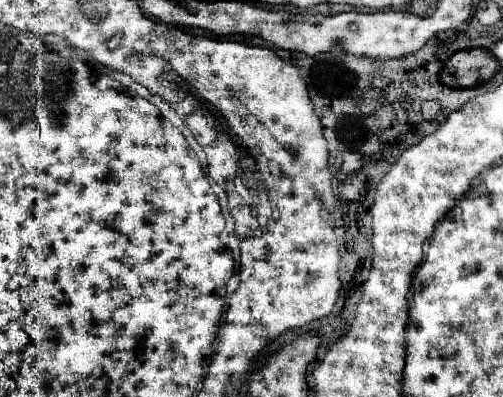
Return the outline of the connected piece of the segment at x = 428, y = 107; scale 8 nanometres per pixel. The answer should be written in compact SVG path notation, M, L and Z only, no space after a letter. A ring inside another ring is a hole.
M438 100L422 102L422 120L432 122L432 120L436 120L440 116L440 112L442 112L442 104Z

